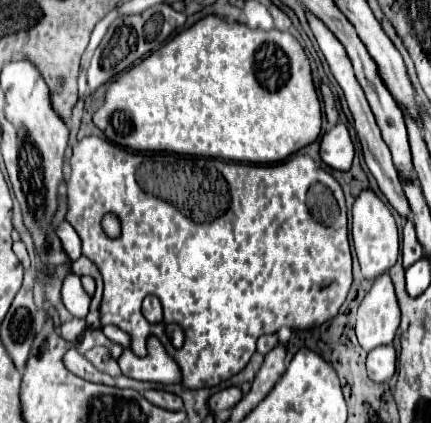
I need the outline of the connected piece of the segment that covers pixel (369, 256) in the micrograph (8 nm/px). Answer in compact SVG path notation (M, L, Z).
M363 189L359 197L353 203L353 219L351 219L351 235L353 235L353 245L355 253L361 265L363 275L373 281L377 275L389 271L389 267L395 265L397 255L399 255L399 235L397 235L397 225L395 219L389 211L389 207L369 189Z

